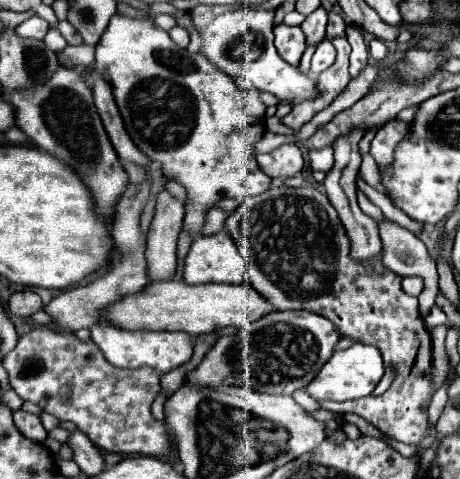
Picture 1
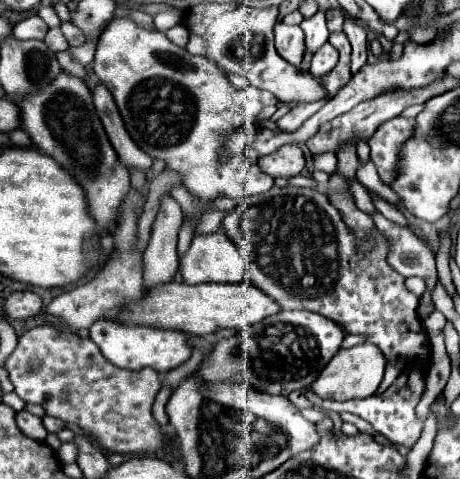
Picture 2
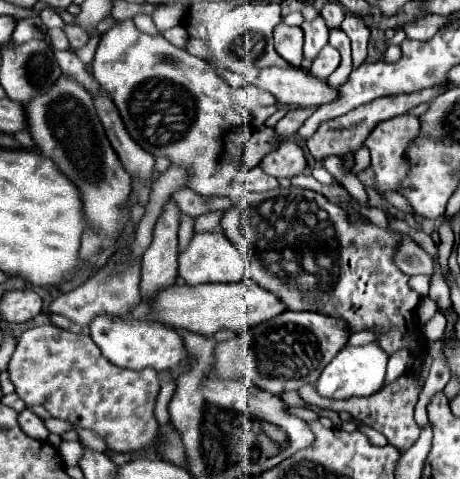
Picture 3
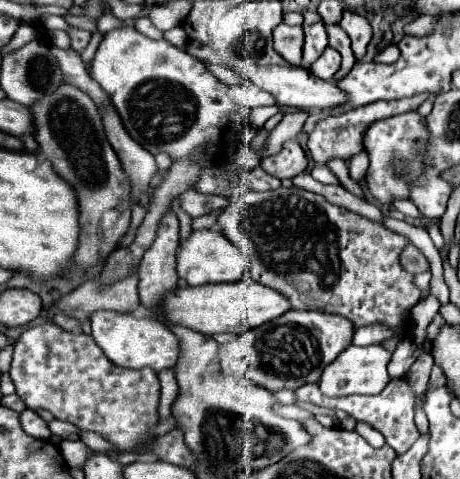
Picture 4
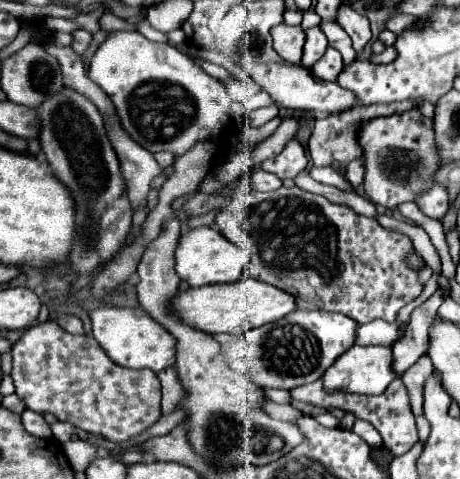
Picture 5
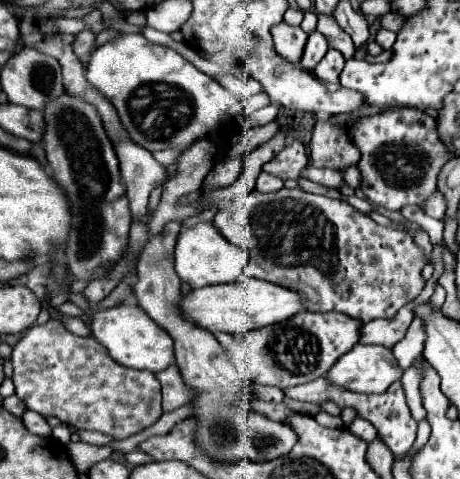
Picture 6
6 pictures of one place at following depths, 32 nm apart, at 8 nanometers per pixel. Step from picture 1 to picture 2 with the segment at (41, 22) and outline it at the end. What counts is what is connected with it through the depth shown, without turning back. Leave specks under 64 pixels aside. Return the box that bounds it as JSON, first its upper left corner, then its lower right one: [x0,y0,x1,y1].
[14,16,48,40]

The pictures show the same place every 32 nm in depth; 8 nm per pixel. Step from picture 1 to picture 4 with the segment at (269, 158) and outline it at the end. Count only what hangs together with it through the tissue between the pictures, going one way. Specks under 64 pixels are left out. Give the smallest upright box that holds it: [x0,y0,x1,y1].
[260,140,308,180]

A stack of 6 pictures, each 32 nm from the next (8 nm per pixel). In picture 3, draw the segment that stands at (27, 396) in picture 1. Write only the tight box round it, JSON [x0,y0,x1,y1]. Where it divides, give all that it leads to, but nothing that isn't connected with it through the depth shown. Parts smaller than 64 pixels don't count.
[8,324,160,452]

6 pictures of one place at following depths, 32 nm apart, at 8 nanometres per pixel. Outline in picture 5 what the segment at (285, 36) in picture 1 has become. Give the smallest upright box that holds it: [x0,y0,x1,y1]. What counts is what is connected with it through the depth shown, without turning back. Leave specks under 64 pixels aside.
[272,22,306,64]

